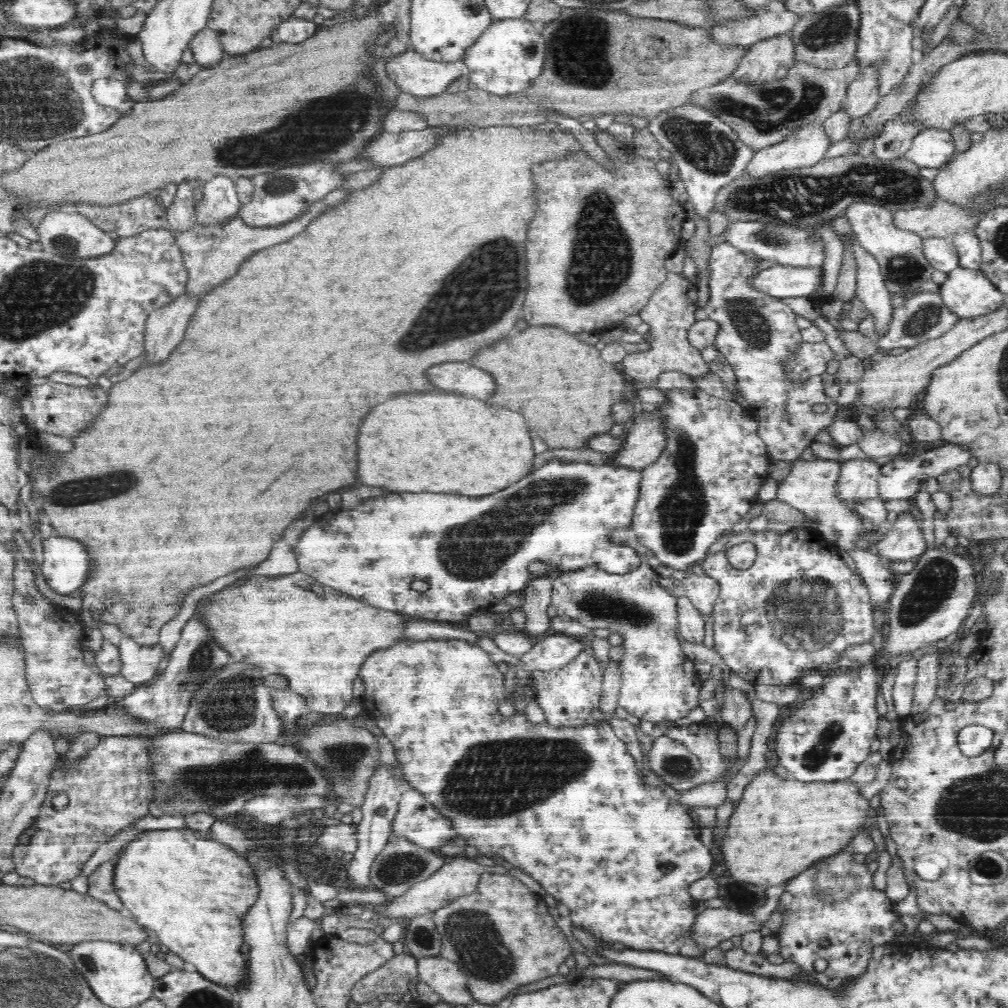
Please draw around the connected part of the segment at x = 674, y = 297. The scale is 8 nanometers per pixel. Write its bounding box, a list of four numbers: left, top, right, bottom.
[619,273,710,389]

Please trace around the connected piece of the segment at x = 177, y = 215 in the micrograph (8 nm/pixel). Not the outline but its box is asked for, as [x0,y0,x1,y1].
[166,180,198,232]

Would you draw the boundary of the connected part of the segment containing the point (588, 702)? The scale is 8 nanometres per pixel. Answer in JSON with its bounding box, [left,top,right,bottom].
[530,652,603,727]

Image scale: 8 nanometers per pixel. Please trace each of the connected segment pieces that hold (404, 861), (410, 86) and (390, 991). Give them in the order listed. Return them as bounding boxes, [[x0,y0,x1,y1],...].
[[370,835,450,900],[386,50,464,97],[351,951,419,1004]]

